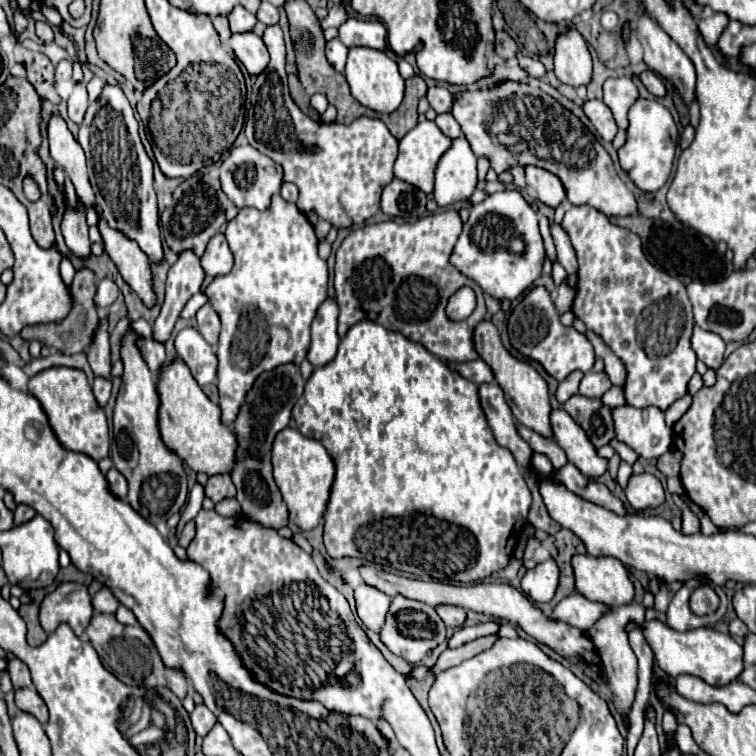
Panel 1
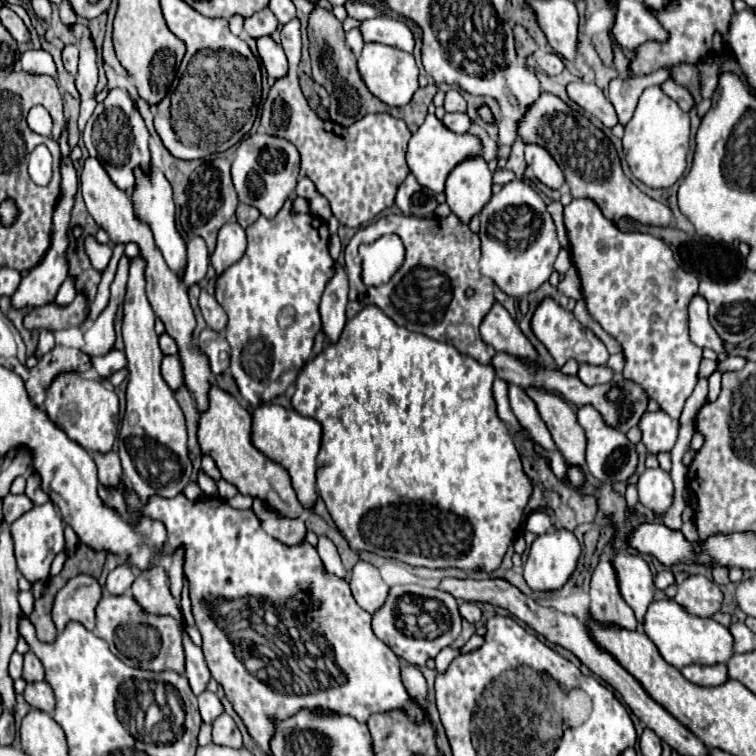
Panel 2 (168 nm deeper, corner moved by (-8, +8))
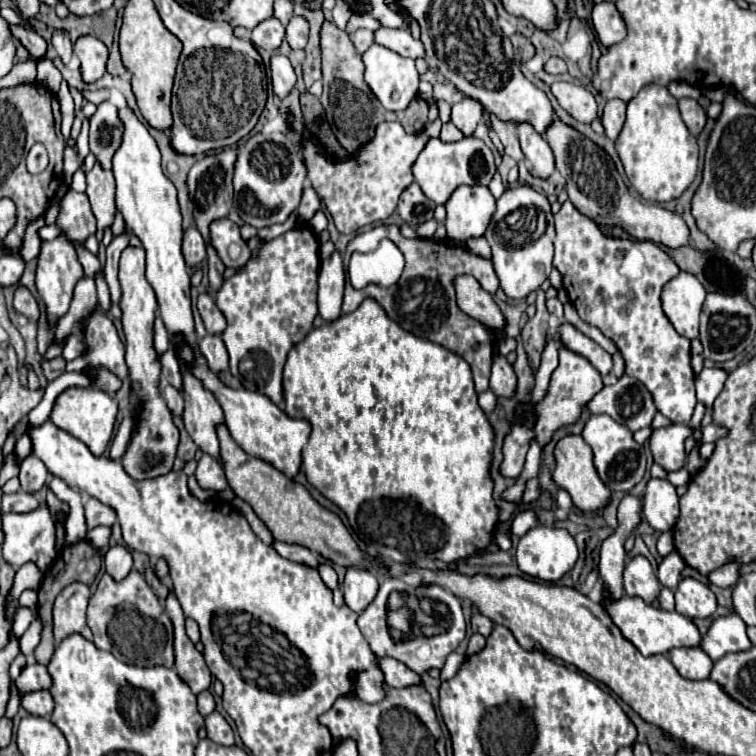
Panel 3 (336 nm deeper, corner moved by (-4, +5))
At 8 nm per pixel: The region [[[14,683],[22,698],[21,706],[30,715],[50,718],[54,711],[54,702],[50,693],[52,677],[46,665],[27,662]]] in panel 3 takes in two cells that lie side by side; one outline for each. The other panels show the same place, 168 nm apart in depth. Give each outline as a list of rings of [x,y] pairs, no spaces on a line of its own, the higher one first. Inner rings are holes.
[[[27,662],[27,666],[25,666],[18,678],[14,680],[14,683],[22,698],[26,693],[31,693],[32,691],[50,690],[52,677],[46,665]]]
[[[50,690],[32,691],[22,697],[21,706],[30,715],[50,718],[54,711],[53,696]]]

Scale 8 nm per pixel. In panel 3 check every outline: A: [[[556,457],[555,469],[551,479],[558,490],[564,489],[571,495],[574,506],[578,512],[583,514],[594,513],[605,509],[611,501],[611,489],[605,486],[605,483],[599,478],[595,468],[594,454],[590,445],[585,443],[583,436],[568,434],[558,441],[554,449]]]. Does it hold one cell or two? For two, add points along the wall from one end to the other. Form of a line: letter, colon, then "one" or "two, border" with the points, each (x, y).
A: one

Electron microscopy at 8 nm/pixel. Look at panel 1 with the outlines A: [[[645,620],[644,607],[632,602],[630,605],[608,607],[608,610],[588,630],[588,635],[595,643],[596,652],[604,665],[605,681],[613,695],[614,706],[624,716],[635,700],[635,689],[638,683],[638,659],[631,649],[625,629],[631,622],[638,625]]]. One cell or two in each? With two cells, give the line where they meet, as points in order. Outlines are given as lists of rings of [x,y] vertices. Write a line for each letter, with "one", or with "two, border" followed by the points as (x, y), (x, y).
A: one

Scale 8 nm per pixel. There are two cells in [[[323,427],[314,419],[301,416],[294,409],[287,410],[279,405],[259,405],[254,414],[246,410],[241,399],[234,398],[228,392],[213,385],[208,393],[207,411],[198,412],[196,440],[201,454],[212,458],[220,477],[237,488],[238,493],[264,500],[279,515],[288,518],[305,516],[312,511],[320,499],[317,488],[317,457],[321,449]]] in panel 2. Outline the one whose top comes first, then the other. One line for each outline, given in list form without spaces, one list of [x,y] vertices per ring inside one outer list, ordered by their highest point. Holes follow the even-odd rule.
[[[213,385],[208,393],[207,411],[198,412],[196,440],[201,454],[212,458],[220,477],[233,484],[238,493],[264,500],[279,515],[288,518],[305,516],[303,506],[292,488],[289,473],[266,458],[253,444],[252,420],[252,414],[246,410],[241,399]]]
[[[259,405],[252,415],[253,444],[266,458],[279,464],[289,473],[292,488],[305,512],[312,511],[320,499],[317,488],[317,457],[321,449],[323,427],[314,419],[301,416],[294,409],[287,410],[279,405]]]

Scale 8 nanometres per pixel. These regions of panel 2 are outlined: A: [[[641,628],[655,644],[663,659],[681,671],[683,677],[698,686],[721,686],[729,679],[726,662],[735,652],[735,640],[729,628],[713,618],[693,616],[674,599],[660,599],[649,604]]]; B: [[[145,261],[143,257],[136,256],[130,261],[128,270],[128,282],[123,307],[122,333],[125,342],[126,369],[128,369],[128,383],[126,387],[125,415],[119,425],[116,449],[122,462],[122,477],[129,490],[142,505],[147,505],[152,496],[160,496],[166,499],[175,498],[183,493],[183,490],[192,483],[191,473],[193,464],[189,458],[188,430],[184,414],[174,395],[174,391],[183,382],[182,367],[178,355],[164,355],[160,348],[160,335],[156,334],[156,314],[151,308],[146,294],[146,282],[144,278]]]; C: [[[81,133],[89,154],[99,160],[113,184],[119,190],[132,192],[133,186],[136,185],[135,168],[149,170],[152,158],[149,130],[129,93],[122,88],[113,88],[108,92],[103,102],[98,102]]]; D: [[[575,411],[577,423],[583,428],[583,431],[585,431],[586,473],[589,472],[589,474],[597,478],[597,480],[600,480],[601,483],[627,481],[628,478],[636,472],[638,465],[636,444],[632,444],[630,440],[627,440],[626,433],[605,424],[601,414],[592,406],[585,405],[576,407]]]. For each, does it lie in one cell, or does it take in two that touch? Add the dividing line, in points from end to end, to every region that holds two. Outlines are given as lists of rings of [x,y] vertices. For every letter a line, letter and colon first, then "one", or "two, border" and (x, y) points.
A: two, border (725, 664), (707, 665), (691, 663), (685, 665), (680, 670)
B: two, border (163, 354), (159, 371), (166, 384), (173, 391)
C: one
D: one

